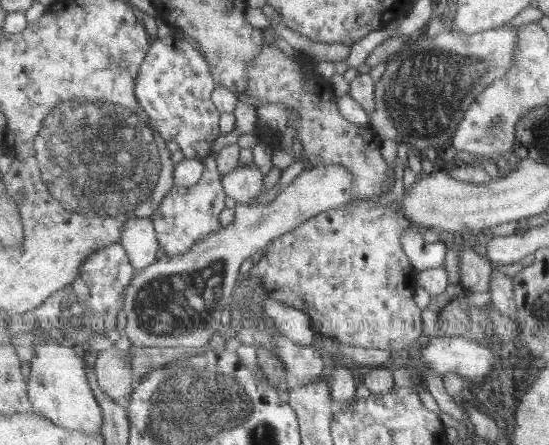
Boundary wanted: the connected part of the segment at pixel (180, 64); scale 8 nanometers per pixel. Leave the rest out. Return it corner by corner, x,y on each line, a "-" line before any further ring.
169,36
154,40
150,52
146,55
137,81
137,97
146,113
150,115
158,132
167,141
179,145
179,150
186,159
203,160
211,154
212,144
220,134
220,110
213,101
213,92
217,88
213,78
210,61
205,55
200,54
188,41

